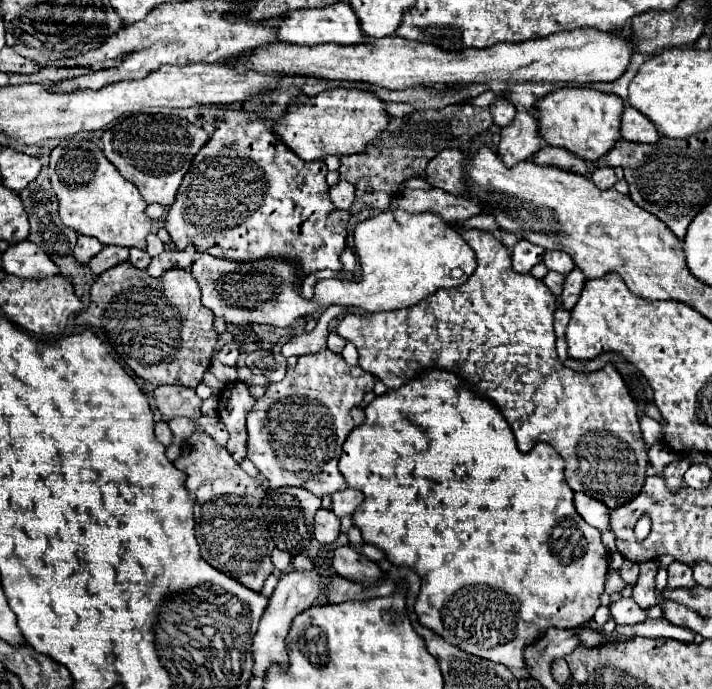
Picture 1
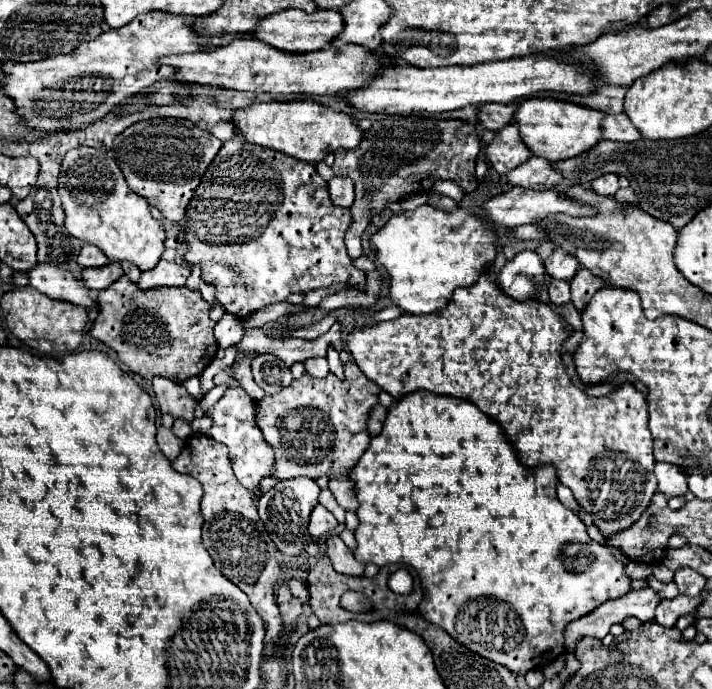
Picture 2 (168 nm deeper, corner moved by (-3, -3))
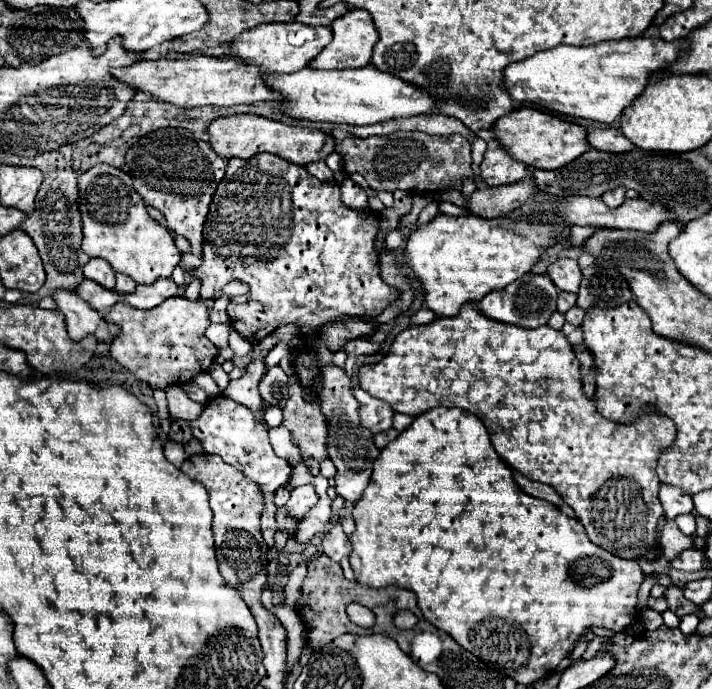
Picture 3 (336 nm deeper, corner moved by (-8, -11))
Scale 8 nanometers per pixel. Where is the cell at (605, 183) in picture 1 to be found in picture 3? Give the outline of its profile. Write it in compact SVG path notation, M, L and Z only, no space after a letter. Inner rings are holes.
M615 187L615 189L611 189L611 191L605 191L601 199L603 199L605 205L617 207L617 205L621 205L621 203L625 201L625 189L623 189L623 187Z

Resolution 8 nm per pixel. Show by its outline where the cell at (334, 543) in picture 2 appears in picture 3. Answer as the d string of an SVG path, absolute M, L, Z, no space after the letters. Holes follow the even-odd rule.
M341 525L331 527L325 537L323 537L323 549L321 549L329 559L333 561L341 561L341 557L349 557L351 555L351 543L347 539L347 535L343 533Z

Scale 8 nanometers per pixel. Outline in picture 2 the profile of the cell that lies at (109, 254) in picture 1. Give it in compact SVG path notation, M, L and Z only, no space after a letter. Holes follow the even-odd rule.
M110 263L110 265L98 267L98 269L82 269L82 283L88 289L96 289L96 291L110 287L118 277L122 277L120 263Z

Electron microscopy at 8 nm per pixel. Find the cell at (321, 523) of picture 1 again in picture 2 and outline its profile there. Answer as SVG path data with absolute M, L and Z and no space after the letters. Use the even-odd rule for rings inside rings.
M322 505L314 507L314 511L310 513L310 523L308 523L308 533L312 539L330 535L336 531L336 527L338 527L338 521L326 507L322 507Z

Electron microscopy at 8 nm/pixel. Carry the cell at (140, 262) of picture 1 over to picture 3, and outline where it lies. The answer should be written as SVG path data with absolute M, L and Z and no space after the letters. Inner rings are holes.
M117 273L117 285L115 285L115 289L117 289L119 293L133 293L135 287L137 287L137 283L135 283L131 277Z

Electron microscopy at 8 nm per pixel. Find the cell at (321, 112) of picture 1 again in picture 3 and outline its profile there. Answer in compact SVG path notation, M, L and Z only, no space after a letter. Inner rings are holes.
M251 113L215 119L209 125L207 133L209 133L211 147L225 159L231 159L231 157L251 159L253 155L267 151L267 153L283 157L295 165L309 165L313 161L325 161L325 157L335 151L335 137L329 133L323 133L319 129L301 127L301 125L279 123L279 121L261 117L261 115L251 115Z

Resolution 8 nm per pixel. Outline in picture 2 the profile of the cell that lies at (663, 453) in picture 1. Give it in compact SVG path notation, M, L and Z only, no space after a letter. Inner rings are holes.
M656 463L654 475L658 479L658 491L662 491L662 495L666 495L666 499L688 493L686 473L680 467L674 467L670 463Z

